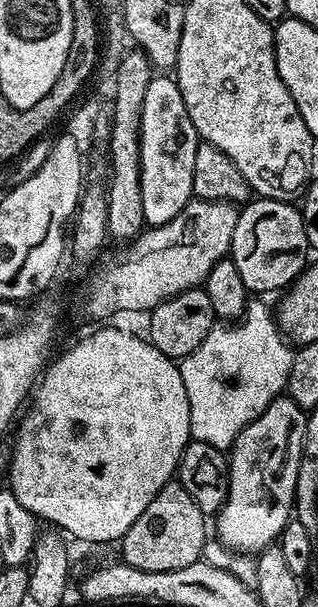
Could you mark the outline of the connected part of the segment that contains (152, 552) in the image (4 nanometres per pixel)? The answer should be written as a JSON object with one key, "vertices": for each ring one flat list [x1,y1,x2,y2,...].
{"vertices":[[171,481,163,485,160,493,148,501,148,509,132,521,128,533,120,540,122,546,121,562,132,565,132,569,144,569,148,573,168,573,172,569,184,569,199,562,208,540,206,534,207,516,203,515,200,505,192,501,192,493,184,485]]}

